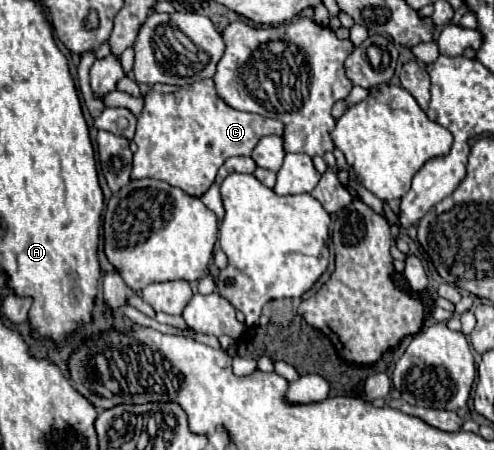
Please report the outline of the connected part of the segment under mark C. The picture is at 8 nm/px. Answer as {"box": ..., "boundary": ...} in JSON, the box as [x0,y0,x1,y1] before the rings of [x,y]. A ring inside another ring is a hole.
{"box":[131,78,283,196],"boundary":[[[211,78],[199,80],[189,88],[155,84],[143,100],[145,106],[137,118],[137,132],[133,138],[139,150],[133,156],[131,176],[163,180],[189,196],[203,196],[229,156],[249,156],[259,138],[283,134],[283,124],[279,120],[227,106],[215,94]]]}

